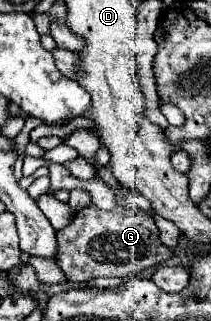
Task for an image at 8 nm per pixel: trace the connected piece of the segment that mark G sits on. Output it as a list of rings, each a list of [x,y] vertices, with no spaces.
[[[97,206],[83,208],[57,236],[57,264],[71,282],[89,282],[99,276],[135,276],[151,266],[173,256],[159,240],[159,230],[147,210],[99,210]]]

